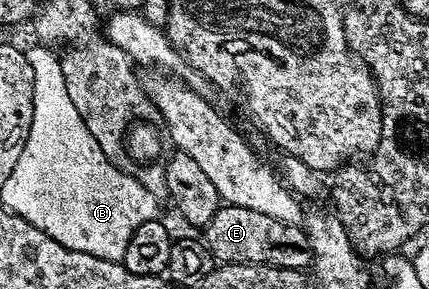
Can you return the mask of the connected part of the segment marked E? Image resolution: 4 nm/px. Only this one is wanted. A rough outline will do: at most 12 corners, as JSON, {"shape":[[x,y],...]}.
{"shape":[[222,203],[203,243],[222,264],[305,270],[304,227]]}

